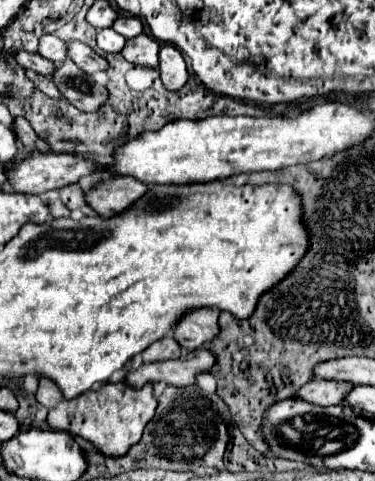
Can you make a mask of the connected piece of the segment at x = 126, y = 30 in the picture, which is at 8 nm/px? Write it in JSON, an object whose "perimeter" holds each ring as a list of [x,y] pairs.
{"perimeter":[[[120,16],[114,26],[112,26],[118,34],[122,34],[124,38],[134,38],[134,36],[140,36],[144,32],[142,28],[142,22],[140,18],[134,18],[134,16]]]}

